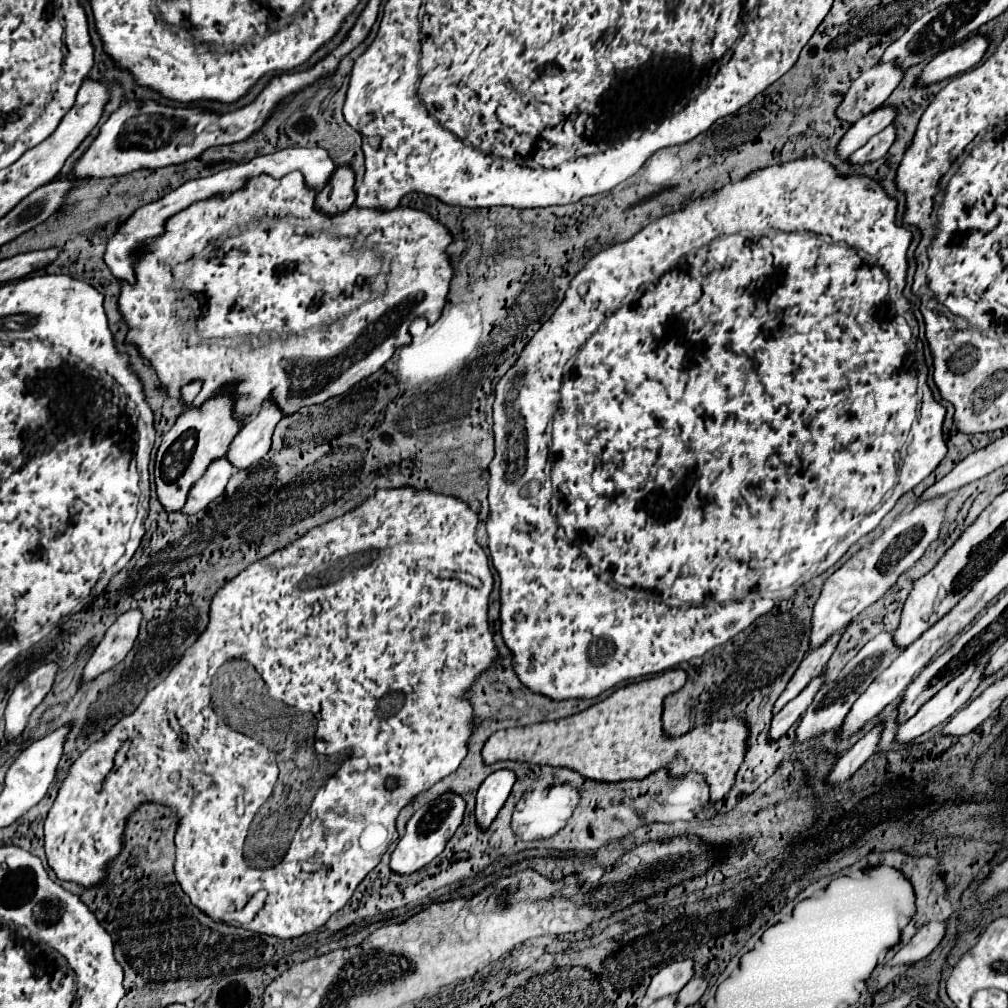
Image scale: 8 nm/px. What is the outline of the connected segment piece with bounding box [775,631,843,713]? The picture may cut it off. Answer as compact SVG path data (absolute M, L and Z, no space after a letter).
M835 631L835 635L831 635L831 639L827 639L827 643L823 643L823 647L815 647L815 651L809 651L809 653L807 653L807 657L803 659L803 663L801 663L799 669L795 671L793 679L789 681L787 689L785 689L783 695L777 699L777 703L775 703L775 713L781 711L781 707L783 707L787 701L791 701L793 697L797 697L797 695L803 691L803 687L805 687L813 677L817 677L817 675L825 669L831 653L835 651L835 643L839 643L839 635L843 635L843 631Z

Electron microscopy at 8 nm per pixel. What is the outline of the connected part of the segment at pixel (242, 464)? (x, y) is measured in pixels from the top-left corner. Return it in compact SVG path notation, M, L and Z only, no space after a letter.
M263 403L263 411L259 411L259 415L237 433L227 453L237 469L249 467L269 451L273 429L281 417L283 415L279 415L271 403Z

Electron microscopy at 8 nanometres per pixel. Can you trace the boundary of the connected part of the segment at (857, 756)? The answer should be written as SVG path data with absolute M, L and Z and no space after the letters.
M877 723L869 733L865 733L845 755L839 757L833 773L829 775L831 783L841 783L845 779L849 779L877 749L879 739L883 733L883 723Z

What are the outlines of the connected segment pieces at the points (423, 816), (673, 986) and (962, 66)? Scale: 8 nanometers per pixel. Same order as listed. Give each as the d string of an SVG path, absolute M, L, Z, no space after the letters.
M445 793L437 797L435 801L423 805L421 809L415 811L415 815L409 819L405 835L399 839L393 855L391 855L391 869L395 873L413 873L427 863L431 863L435 857L439 857L447 845L447 841L453 837L457 827L463 821L465 813L465 799L455 793Z
M691 959L675 961L671 965L663 967L651 979L651 985L647 987L647 993L645 993L645 1003L651 1003L651 1001L667 997L667 995L677 995L691 977L693 977L693 961Z
M975 33L969 39L965 39L963 43L955 45L951 49L945 49L931 63L925 65L925 69L921 73L921 83L929 85L929 83L943 81L943 79L949 79L957 73L971 69L973 65L977 65L981 61L987 47L989 47L989 37L985 33Z

